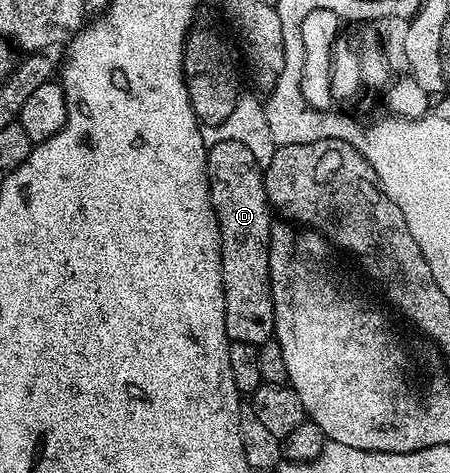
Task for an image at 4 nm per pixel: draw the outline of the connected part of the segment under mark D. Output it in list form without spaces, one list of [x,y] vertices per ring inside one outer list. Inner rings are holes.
[[[216,142],[209,145],[206,154],[206,173],[210,179],[210,201],[218,219],[218,233],[222,239],[222,289],[226,307],[226,335],[233,342],[267,344],[274,334],[274,303],[270,293],[268,266],[272,209],[266,199],[264,169],[258,165],[248,146],[240,142]]]

